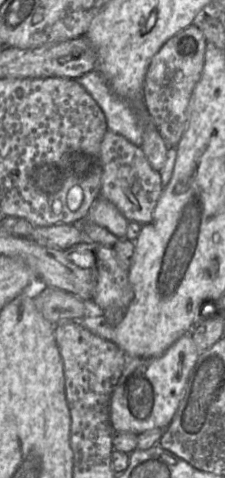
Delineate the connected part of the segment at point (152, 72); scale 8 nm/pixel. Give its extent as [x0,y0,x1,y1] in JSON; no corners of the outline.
[143,23,207,147]

